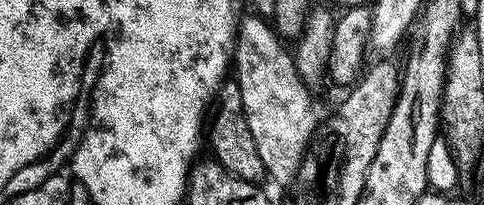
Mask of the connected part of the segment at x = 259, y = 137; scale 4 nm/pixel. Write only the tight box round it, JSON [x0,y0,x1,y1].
[233,16,317,186]

